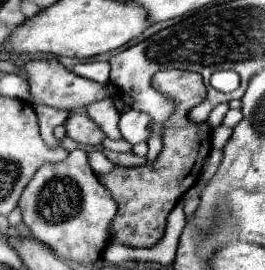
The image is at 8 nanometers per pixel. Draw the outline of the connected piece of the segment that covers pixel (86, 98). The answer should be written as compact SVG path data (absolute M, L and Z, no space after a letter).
M56 59L30 61L30 63L24 65L24 71L26 71L28 83L30 83L32 107L48 105L48 107L54 107L54 109L64 109L64 111L84 111L88 105L92 105L100 99L110 99L112 97L112 93L106 89L106 85L94 83L90 79L74 75L72 71L64 69Z

